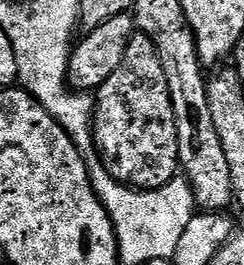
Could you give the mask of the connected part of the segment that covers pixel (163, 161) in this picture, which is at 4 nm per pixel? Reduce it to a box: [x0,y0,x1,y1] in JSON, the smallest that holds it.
[93,32,180,191]

